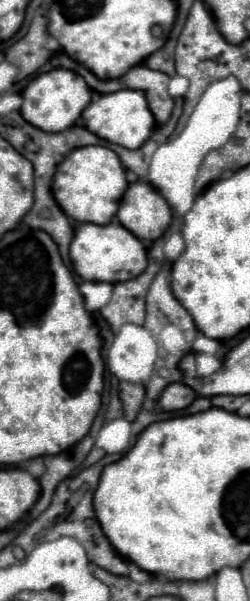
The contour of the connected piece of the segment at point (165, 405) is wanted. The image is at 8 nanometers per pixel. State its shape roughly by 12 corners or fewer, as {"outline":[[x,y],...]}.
{"outline":[[172,383],[158,405],[164,411],[188,407],[196,393],[188,385]]}

